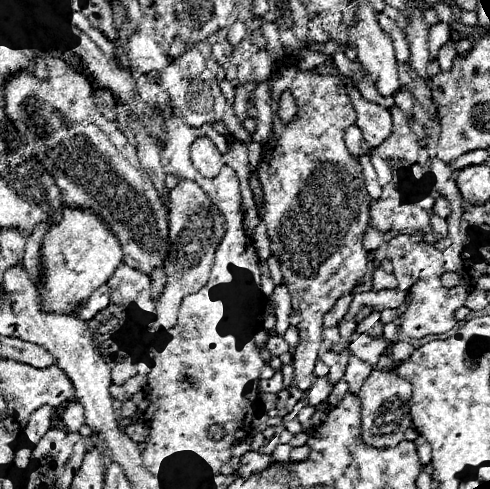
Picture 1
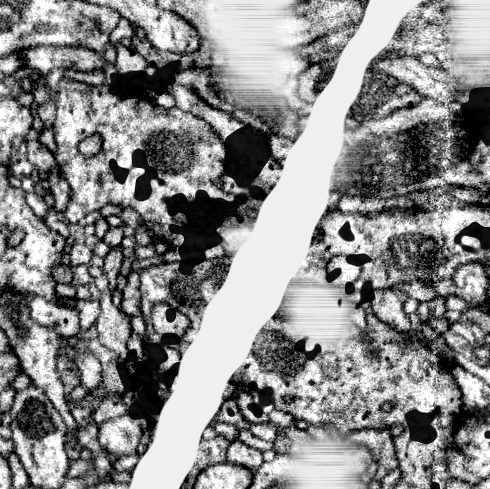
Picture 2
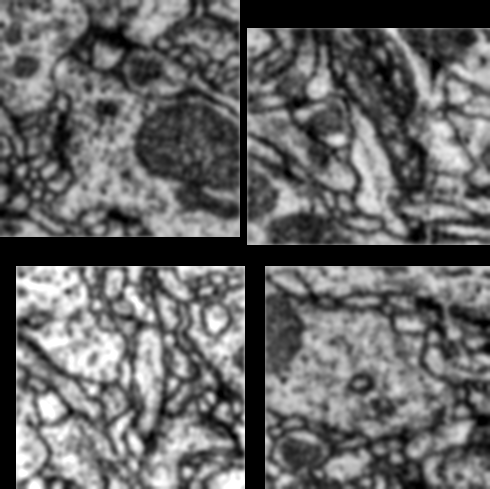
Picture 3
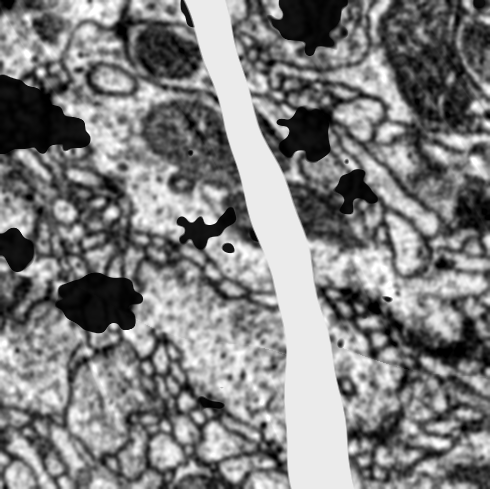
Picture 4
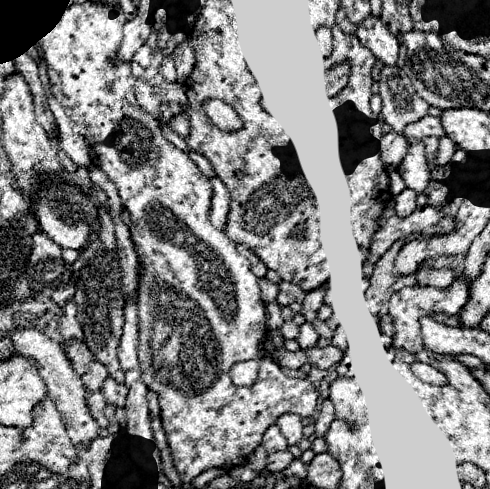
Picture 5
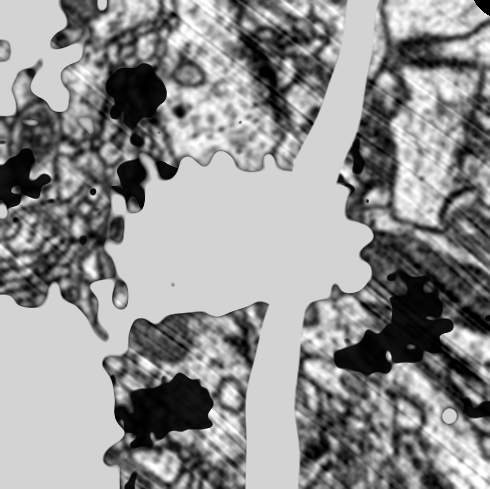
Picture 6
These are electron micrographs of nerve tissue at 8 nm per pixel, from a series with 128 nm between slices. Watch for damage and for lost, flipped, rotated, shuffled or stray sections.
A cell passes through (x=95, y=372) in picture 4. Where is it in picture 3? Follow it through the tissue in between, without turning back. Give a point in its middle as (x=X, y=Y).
(x=180, y=438)

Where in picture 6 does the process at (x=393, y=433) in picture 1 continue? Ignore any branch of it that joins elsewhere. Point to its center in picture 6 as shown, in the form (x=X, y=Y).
(x=36, y=134)

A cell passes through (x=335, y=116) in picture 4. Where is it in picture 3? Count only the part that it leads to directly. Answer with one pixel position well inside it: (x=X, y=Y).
(x=329, y=120)

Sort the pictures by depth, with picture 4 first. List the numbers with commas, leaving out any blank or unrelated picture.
4, 3, 5, 2, 6, 1

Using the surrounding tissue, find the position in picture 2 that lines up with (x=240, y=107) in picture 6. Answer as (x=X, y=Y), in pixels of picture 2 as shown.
(x=142, y=132)

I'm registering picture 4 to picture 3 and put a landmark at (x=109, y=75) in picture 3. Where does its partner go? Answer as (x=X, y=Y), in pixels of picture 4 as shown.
(x=128, y=52)

